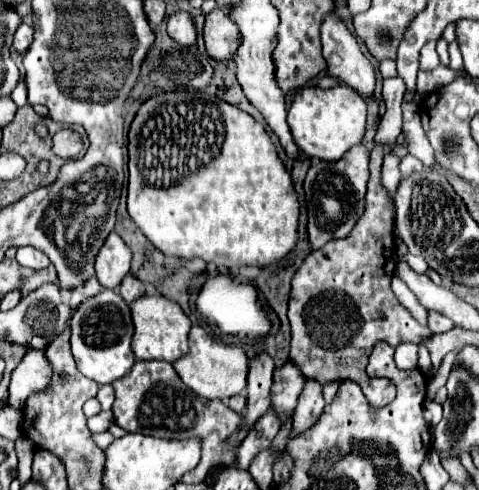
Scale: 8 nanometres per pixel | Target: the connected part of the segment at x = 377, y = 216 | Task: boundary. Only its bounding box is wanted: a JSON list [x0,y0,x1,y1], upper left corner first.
[288,147,430,407]

